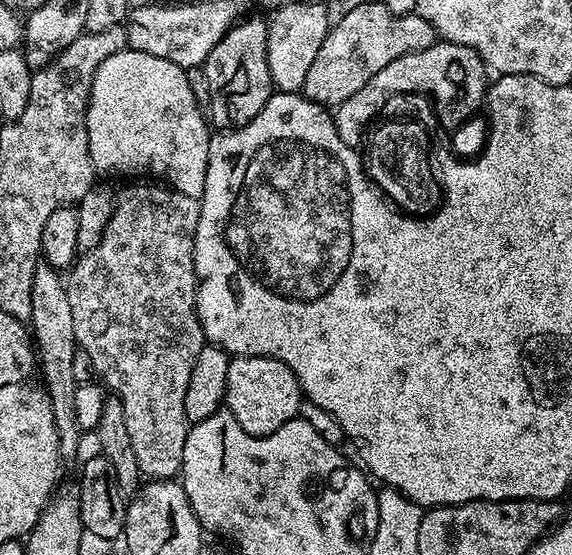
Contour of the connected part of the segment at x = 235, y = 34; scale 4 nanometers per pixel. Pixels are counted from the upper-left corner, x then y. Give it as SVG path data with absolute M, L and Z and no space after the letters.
M250 17L232 26L218 47L210 51L202 66L204 81L208 84L206 109L211 124L220 131L239 129L241 125L250 123L274 92L268 66L268 21L265 18Z

